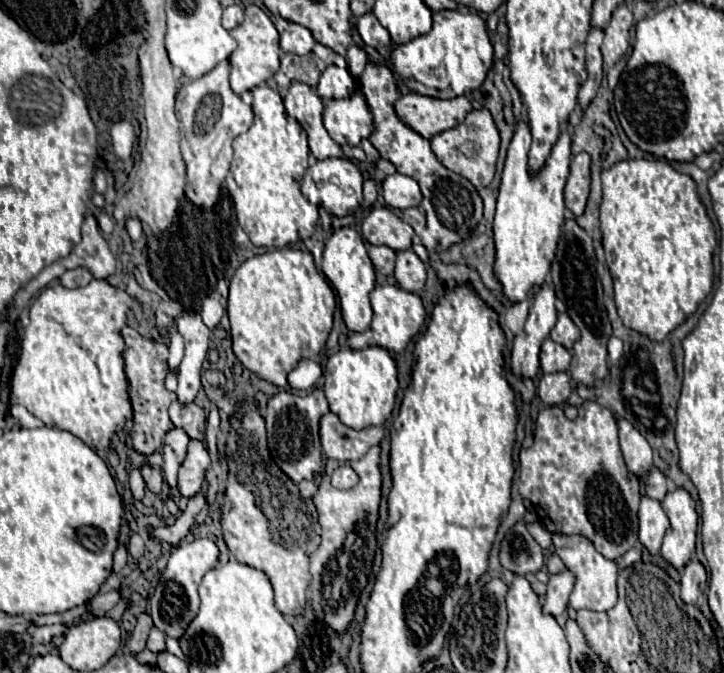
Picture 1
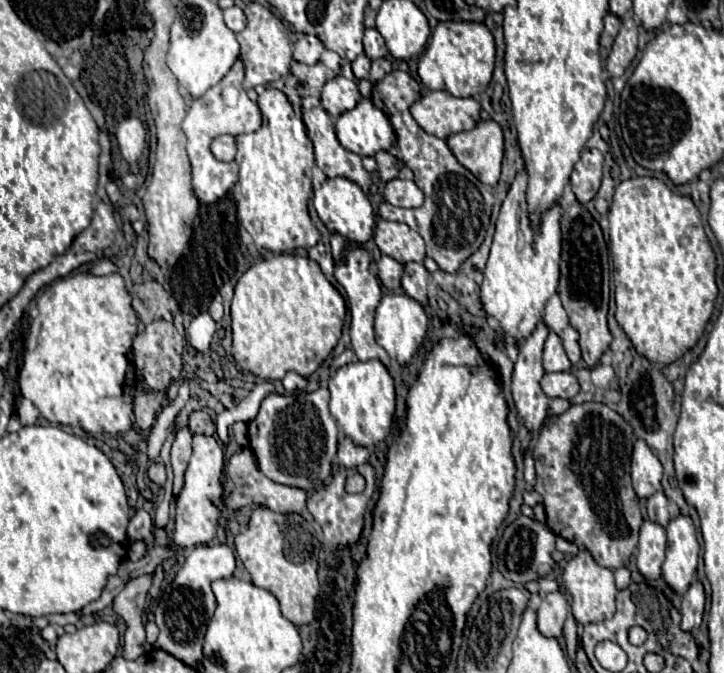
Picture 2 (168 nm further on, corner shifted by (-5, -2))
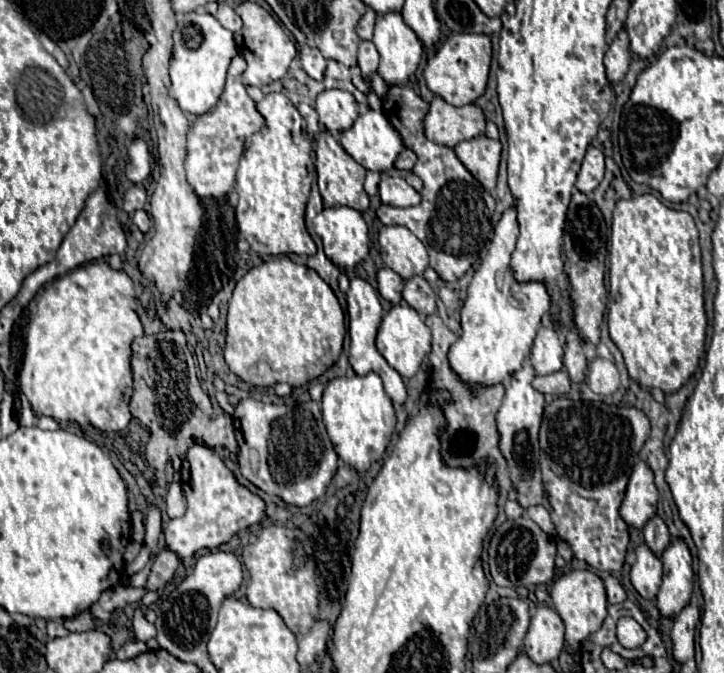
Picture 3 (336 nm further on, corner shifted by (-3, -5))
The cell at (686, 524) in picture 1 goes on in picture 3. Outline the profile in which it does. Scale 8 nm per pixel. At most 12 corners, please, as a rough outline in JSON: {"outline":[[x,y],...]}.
{"outline":[[682,537],[662,553],[656,601],[664,617],[688,605],[692,555]]}

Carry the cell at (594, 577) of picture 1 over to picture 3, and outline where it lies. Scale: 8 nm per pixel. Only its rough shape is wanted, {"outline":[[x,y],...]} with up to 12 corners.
{"outline":[[586,569],[552,585],[552,605],[566,625],[566,643],[602,627],[604,581]]}

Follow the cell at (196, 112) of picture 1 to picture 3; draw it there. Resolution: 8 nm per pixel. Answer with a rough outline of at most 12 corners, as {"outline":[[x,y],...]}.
{"outline":[[230,63],[214,111],[186,135],[184,167],[200,199],[234,187],[248,135],[262,115]]}

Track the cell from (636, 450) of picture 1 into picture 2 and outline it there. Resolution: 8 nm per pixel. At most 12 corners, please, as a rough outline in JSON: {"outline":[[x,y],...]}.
{"outline":[[644,440],[632,452],[638,498],[660,490],[662,464]]}

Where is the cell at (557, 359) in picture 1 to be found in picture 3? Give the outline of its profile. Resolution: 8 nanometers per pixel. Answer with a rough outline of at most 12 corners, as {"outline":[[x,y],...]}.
{"outline":[[540,327],[530,361],[538,375],[562,369],[556,331]]}

